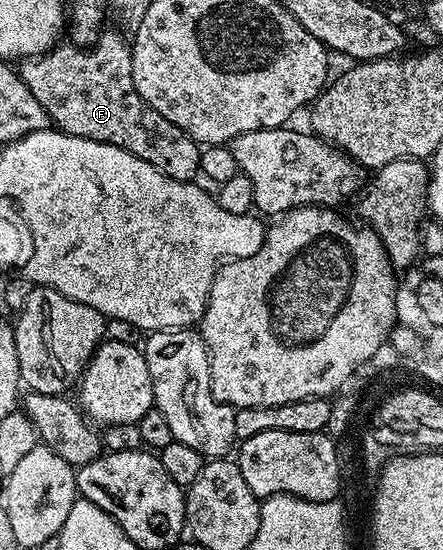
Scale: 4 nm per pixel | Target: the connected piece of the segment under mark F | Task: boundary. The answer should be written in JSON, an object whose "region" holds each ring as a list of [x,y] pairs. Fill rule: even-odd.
{"region":[[[105,30],[92,48],[77,48],[70,42],[61,42],[39,57],[20,61],[19,75],[27,90],[35,94],[35,102],[39,102],[43,110],[47,110],[50,121],[60,131],[66,132],[69,136],[82,136],[88,140],[127,150],[135,154],[135,158],[143,158],[143,162],[167,174],[167,178],[196,181],[201,171],[202,145],[190,138],[183,130],[179,130],[175,122],[167,122],[163,114],[159,114],[151,106],[147,106],[143,98],[139,98],[135,90],[135,82],[131,78],[132,53],[130,41],[126,37],[124,40],[119,33]]]}

